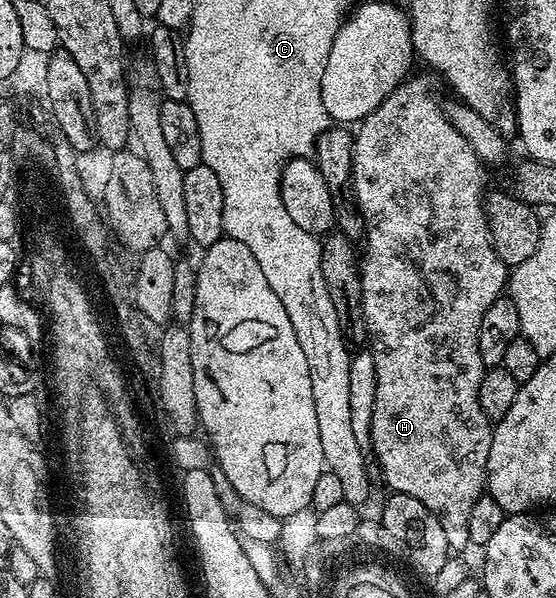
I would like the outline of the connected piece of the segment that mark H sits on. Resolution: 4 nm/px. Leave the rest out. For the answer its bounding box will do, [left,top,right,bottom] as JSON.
[352,74,510,553]

